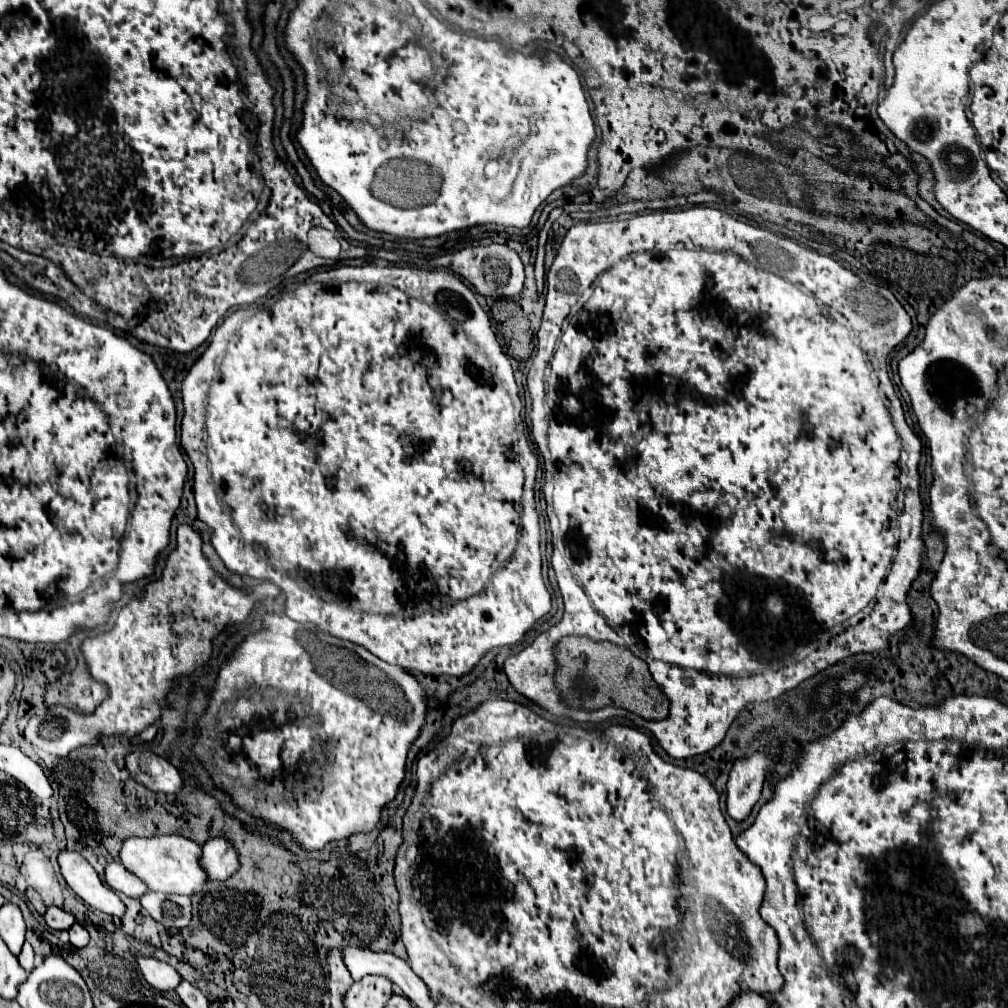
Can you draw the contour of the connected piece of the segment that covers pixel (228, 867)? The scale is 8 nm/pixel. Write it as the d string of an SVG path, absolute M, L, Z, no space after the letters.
M211 838L203 844L203 858L201 858L201 866L205 868L205 872L209 874L209 880L227 880L229 876L233 876L239 870L239 854L233 848L231 842L227 842L225 838Z

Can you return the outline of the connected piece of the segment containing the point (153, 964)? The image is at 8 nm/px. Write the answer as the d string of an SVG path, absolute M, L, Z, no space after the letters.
M139 958L139 970L157 992L173 992L181 984L181 974L167 962L157 958Z

